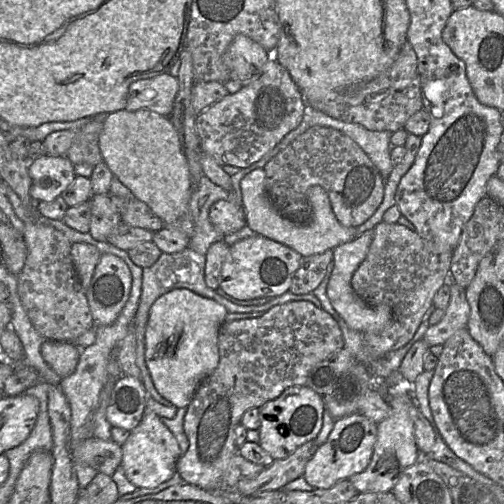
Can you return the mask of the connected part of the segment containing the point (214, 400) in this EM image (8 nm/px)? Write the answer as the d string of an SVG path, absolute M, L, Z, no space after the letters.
M290 301L272 307L258 318L224 322L218 332L219 364L197 387L184 418L189 448L177 462L177 471L184 482L204 490L219 488L231 458L239 452L235 428L243 414L250 408L259 408L278 398L289 387L306 385L310 371L343 348L343 334L337 321L323 308L317 308L308 301Z

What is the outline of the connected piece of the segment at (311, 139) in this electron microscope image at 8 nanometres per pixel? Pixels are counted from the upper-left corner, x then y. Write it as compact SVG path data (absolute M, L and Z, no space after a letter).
M330 127L309 128L263 168L270 201L283 216L299 224L308 224L312 218L308 190L314 185L325 189L337 220L346 227L367 221L384 197L385 181L368 155L350 137Z

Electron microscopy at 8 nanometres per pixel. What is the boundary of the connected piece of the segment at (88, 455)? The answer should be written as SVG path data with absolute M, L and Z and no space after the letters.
M91 436L70 450L74 464L84 464L112 476L122 461L122 447L113 440Z

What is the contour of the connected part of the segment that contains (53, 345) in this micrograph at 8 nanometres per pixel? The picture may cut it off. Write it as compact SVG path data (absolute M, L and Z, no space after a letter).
M44 340L41 355L61 379L74 372L80 359L79 348L73 342Z

